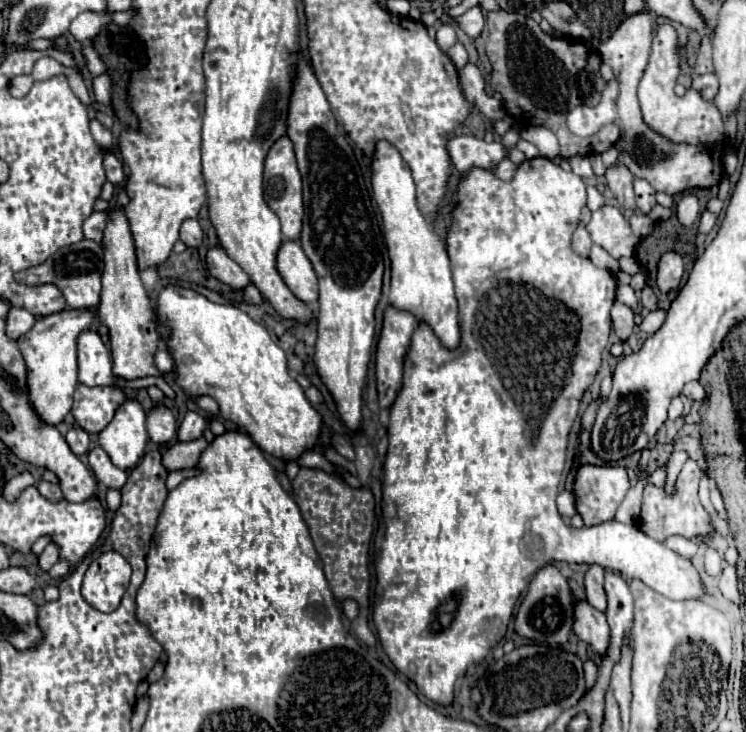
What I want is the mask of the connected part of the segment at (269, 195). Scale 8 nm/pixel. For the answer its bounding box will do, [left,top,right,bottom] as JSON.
[263,135,303,239]

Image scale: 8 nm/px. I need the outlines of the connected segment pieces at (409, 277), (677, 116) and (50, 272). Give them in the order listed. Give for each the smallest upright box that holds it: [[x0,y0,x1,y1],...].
[[371,141,461,349],[639,23,723,145],[15,239,103,309]]

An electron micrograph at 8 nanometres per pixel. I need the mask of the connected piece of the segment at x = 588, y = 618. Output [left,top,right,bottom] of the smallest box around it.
[575,601,609,659]

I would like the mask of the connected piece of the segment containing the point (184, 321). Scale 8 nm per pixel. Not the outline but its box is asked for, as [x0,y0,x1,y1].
[155,285,321,461]

